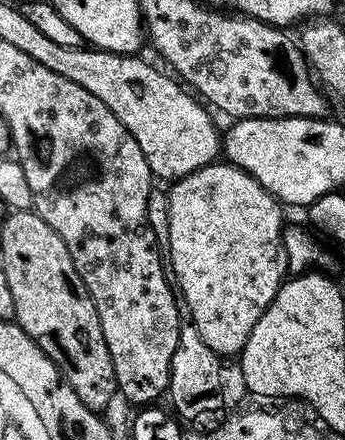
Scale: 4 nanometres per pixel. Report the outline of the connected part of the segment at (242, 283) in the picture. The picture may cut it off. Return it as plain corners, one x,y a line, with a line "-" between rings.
225,161
209,163
206,167
202,167
196,172
188,173
187,176
175,179
169,184
168,241
170,246
168,248
168,267
172,272
173,282
180,292
180,298
188,301
188,309
190,310
189,322
194,323
200,333
200,337
204,337
204,345
208,345
208,349
212,349
220,357
227,357
226,355
241,356
252,329
256,329
256,321
260,321
260,317
264,317
268,305
272,305
276,293
288,278
287,267
289,261
285,255
285,247
282,244
284,228
282,211
284,211
283,204
278,202
278,198
275,195
268,193
268,189
264,189
264,185
260,185
260,181
256,177
252,177
242,167
236,167
234,164

